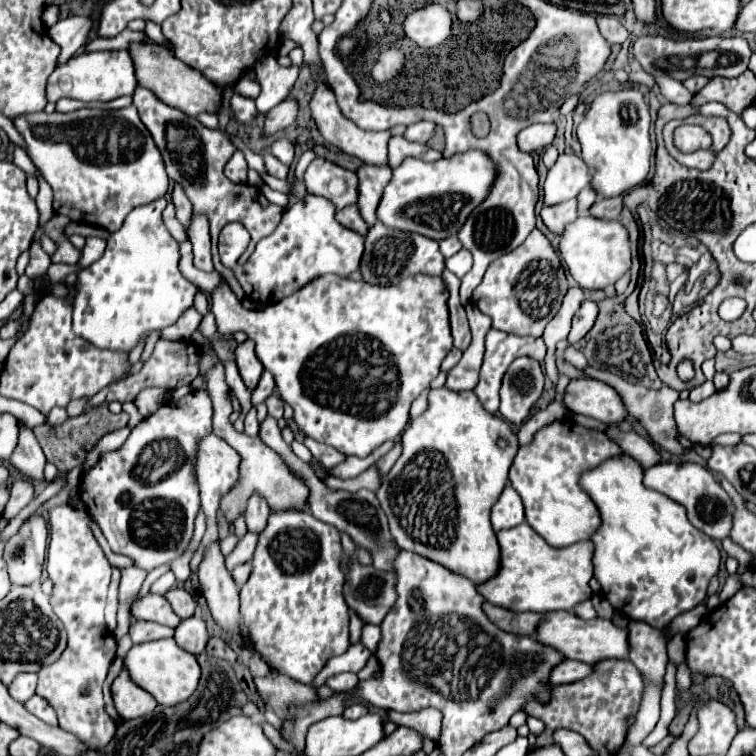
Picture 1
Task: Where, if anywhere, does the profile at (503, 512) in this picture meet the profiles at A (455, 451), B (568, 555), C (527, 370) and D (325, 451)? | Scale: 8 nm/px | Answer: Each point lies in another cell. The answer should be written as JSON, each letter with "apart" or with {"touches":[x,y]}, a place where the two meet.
{"A":{"touches":[491,508]},"B":{"touches":[510,527]},"C":"apart","D":"apart"}

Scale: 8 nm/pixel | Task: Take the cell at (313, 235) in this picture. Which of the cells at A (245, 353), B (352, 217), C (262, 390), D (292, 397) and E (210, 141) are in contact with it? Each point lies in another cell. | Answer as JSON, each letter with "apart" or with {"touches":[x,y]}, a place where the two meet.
{"A":"apart","B":{"touches":[347,227]},"C":"apart","D":{"touches":[305,285]},"E":{"touches":[261,238]}}

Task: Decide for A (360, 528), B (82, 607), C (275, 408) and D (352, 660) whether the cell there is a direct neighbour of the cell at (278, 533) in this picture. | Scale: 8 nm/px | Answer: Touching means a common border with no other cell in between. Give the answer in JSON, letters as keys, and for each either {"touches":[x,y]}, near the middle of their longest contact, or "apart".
{"A":{"touches":[324,521]},"B":"apart","C":"apart","D":{"touches":[327,662]}}

